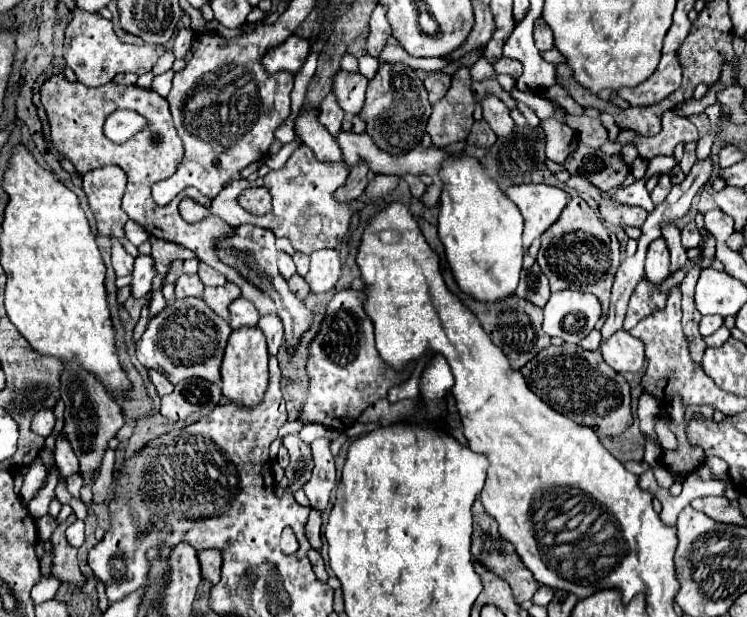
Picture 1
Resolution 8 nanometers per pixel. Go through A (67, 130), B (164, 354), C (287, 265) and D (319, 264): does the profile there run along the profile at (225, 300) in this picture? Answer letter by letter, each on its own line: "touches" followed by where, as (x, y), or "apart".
A: touches (237, 285)
B: touches (212, 309)
C: apart
D: apart

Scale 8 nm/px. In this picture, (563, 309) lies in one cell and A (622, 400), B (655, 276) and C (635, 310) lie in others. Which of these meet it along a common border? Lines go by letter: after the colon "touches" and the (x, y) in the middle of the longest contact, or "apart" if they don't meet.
A: touches (571, 342)
B: apart
C: apart

